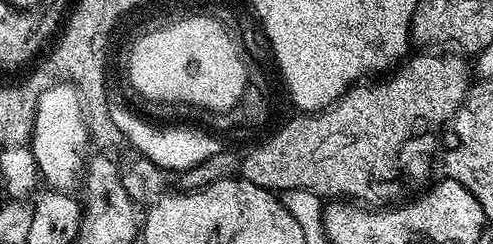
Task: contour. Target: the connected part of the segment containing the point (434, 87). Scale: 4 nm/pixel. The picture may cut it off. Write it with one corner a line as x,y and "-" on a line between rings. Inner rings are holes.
417,52
412,56
406,57
392,72
386,73
384,76
378,77
376,80
362,80
349,87
332,106
324,107
316,112
301,112
290,120
286,126
281,126
266,142
261,142
249,155
241,158
240,177
248,180
251,184
259,184
259,188
264,190
272,190
280,192
285,189
306,189
308,192
315,193
322,200
352,200
357,204
368,204
373,208
388,208
394,204
400,203
402,200
408,199
414,191
405,184
409,184
409,180
405,178
403,170
397,172
399,162
403,164
403,158
397,154
401,150
405,150
407,142
413,140
413,128
417,130
417,122
437,122
442,127
452,119
453,113
459,109
465,95
469,93
471,85
471,77
469,78
469,70
471,74
471,66
469,66
464,57
460,54
450,54
448,52

